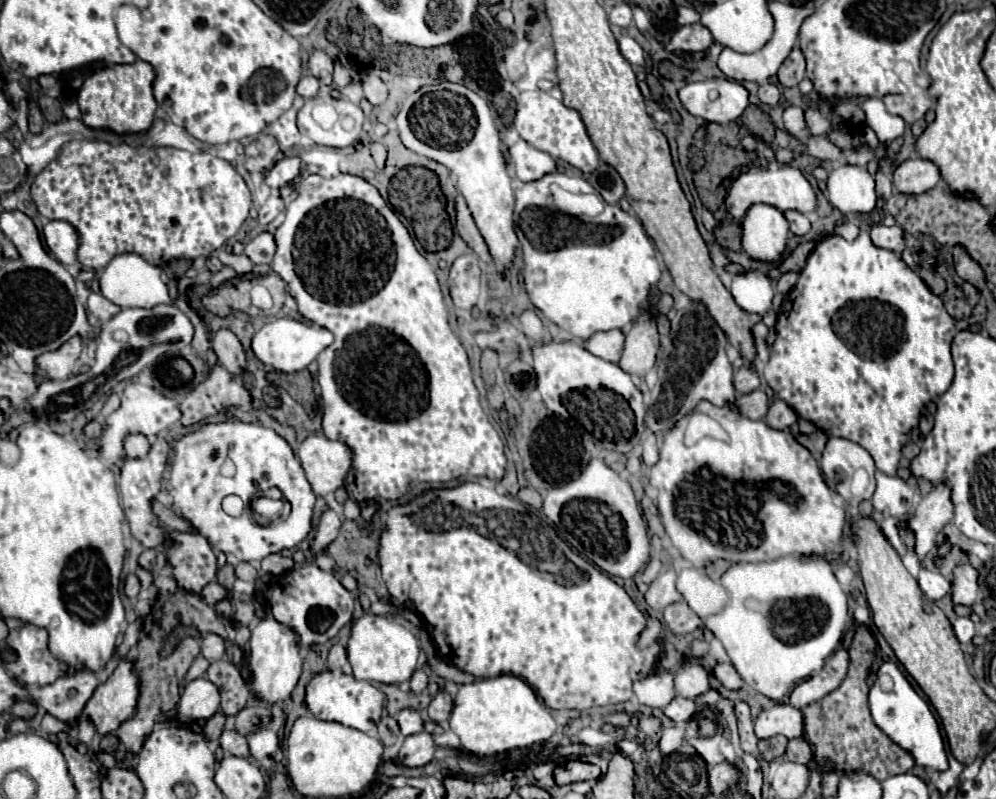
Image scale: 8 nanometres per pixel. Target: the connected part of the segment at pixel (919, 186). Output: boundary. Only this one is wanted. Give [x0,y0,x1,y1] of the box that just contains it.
[894,159,940,195]

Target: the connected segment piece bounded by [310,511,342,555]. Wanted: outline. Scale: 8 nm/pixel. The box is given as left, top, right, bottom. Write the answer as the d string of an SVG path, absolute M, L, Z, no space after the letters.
M326 511L326 513L320 517L318 529L316 529L316 537L314 537L312 545L310 545L312 555L318 555L318 553L324 553L324 551L326 551L326 547L338 537L340 525L342 525L342 519L340 519L340 515L334 513L334 511Z

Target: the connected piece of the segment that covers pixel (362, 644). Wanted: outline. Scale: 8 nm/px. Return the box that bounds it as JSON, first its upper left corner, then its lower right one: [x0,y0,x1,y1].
[346,613,420,685]

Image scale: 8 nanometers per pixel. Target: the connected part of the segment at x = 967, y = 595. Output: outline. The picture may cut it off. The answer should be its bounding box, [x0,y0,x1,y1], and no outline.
[952,563,978,605]

